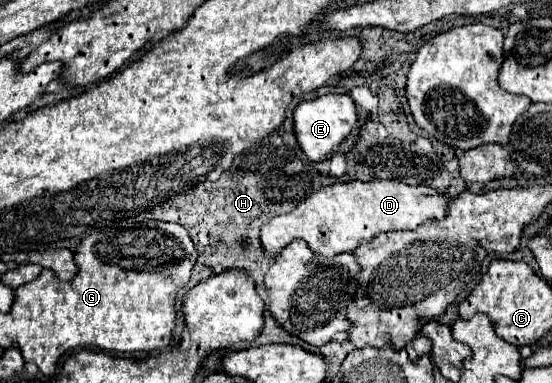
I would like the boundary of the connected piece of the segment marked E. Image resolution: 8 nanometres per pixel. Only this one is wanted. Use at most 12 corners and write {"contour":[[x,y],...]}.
{"contour":[[350,95],[294,109],[294,135],[310,161],[326,159],[356,125]]}

